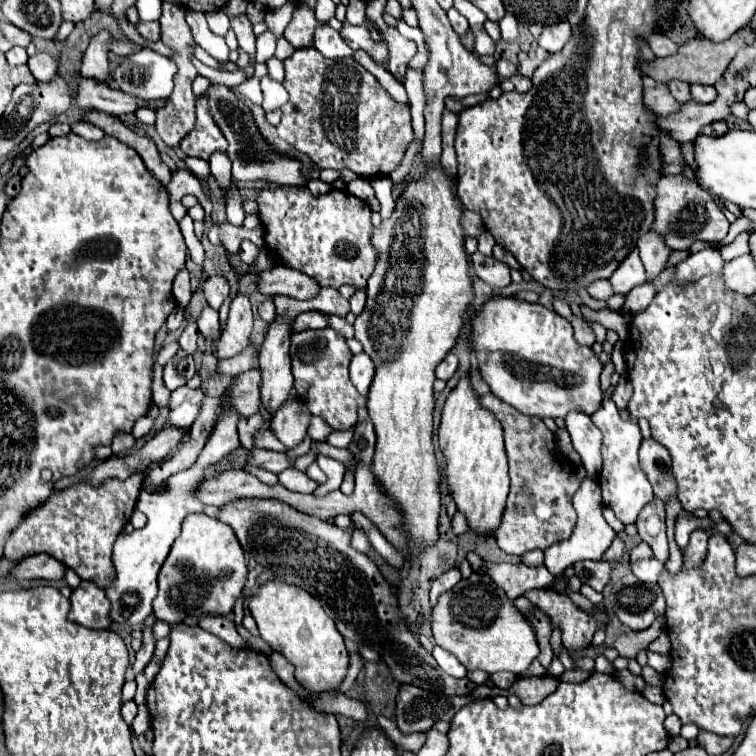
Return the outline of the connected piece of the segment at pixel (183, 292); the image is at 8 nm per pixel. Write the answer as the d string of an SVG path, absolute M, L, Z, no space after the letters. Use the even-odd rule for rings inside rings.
M182 269L180 273L177 274L176 279L174 279L174 299L180 307L186 307L190 297L192 297L192 289L190 289L190 279L188 279L188 271Z

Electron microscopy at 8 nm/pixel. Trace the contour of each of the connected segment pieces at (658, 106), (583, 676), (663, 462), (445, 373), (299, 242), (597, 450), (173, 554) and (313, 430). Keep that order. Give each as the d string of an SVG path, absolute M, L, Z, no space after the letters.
M644 77L644 105L660 117L674 115L682 109L682 103L674 101L666 83L658 83L652 77Z
M572 669L572 671L564 671L560 677L556 677L558 681L572 681L572 683L580 683L586 681L590 677L588 671L580 671L580 669Z
M644 439L640 445L640 465L654 487L654 497L662 501L676 499L676 481L670 465L670 453L654 439Z
M448 353L446 359L438 365L438 369L436 369L436 377L442 379L442 381L448 381L448 379L454 375L456 367L458 367L458 359L456 359L452 353Z
M308 187L262 189L258 215L266 229L266 249L280 263L314 277L320 287L352 285L366 289L366 281L374 271L376 251L370 243L372 209L362 199L346 191L312 197Z
M568 413L566 427L572 437L572 445L582 457L582 465L590 477L598 477L602 471L602 433L586 413Z
M204 513L190 515L182 523L180 537L174 541L168 559L158 573L158 595L154 599L154 615L170 625L184 621L188 615L228 615L234 611L236 599L246 585L246 563L242 547L234 531Z
M312 417L310 419L310 425L308 425L308 435L312 437L312 439L318 439L318 441L324 441L330 433L332 433L334 429L330 429L320 417Z

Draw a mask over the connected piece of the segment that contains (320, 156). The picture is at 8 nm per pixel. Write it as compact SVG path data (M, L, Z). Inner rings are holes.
M304 47L296 49L284 67L290 101L282 107L278 135L286 143L308 155L320 169L346 167L366 179L390 175L400 167L414 139L410 105L392 99L380 81L352 57L326 59L314 47Z

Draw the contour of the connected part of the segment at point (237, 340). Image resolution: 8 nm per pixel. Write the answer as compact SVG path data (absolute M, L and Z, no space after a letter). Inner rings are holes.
M236 295L230 305L226 329L220 335L220 341L216 345L216 357L230 359L230 357L240 355L248 347L250 331L252 331L250 301L246 295Z

